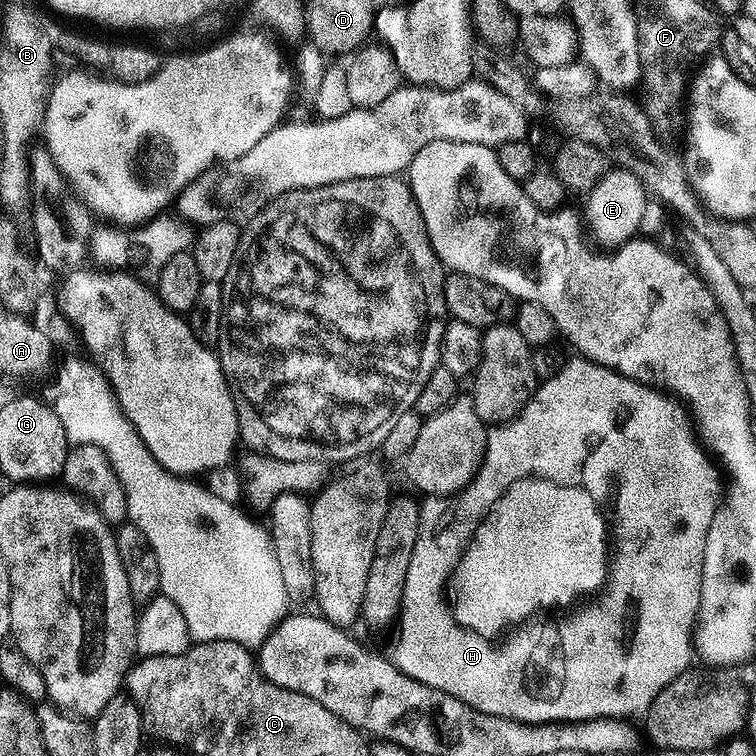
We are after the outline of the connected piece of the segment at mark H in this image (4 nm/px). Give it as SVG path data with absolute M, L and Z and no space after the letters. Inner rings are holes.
M583 358L565 359L562 370L554 378L543 381L532 393L526 406L518 415L506 424L498 424L488 428L488 449L484 451L484 461L476 476L464 489L455 496L430 496L420 504L420 529L418 540L414 542L414 554L410 554L410 570L406 570L404 579L404 597L400 603L398 629L400 637L396 640L396 656L394 663L410 678L414 678L426 686L434 686L434 690L442 690L462 702L466 706L474 706L474 710L482 710L482 714L494 714L498 718L530 721L532 723L554 722L557 720L588 720L590 717L618 715L622 718L636 718L647 713L648 707L658 698L658 694L667 684L674 682L678 674L682 674L694 660L692 630L696 617L696 606L700 601L700 579L702 578L702 554L706 546L706 530L718 507L718 499L722 494L722 478L716 474L713 459L698 443L694 425L681 401L669 393L647 383L632 380L613 368L596 364L593 360Z

